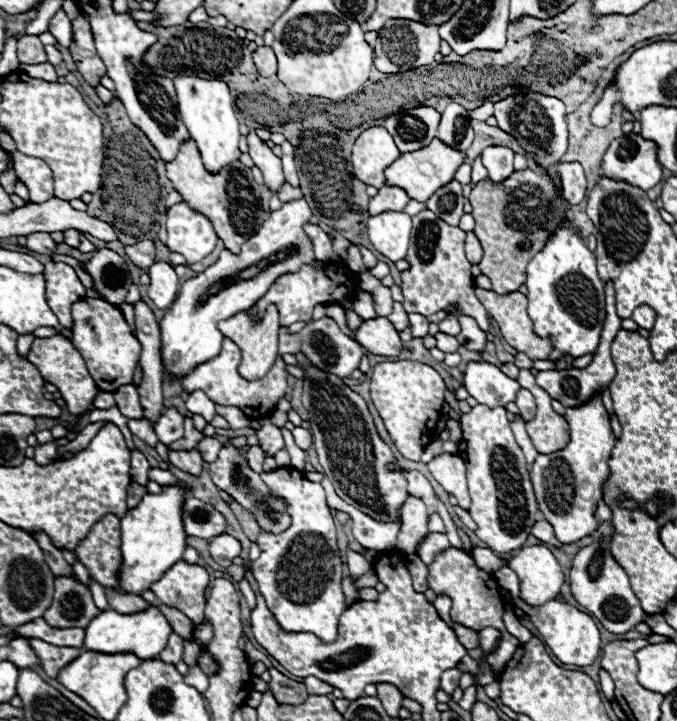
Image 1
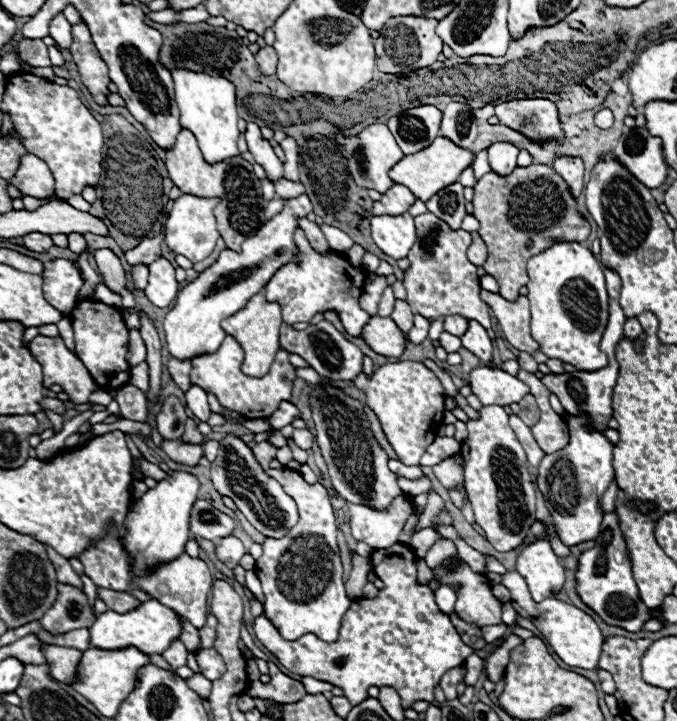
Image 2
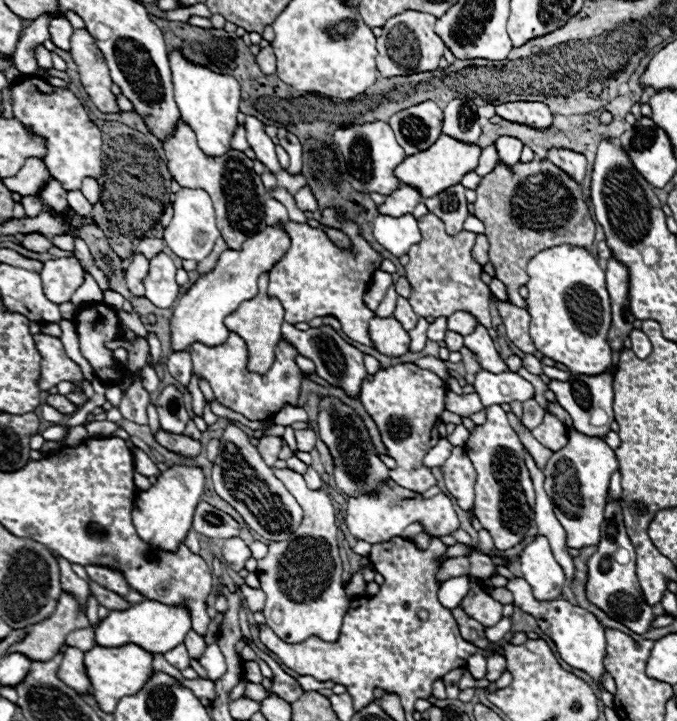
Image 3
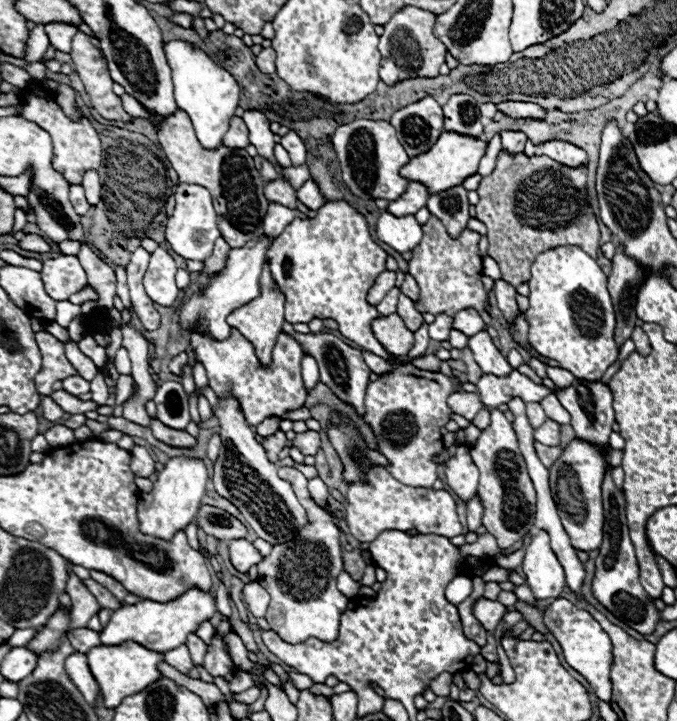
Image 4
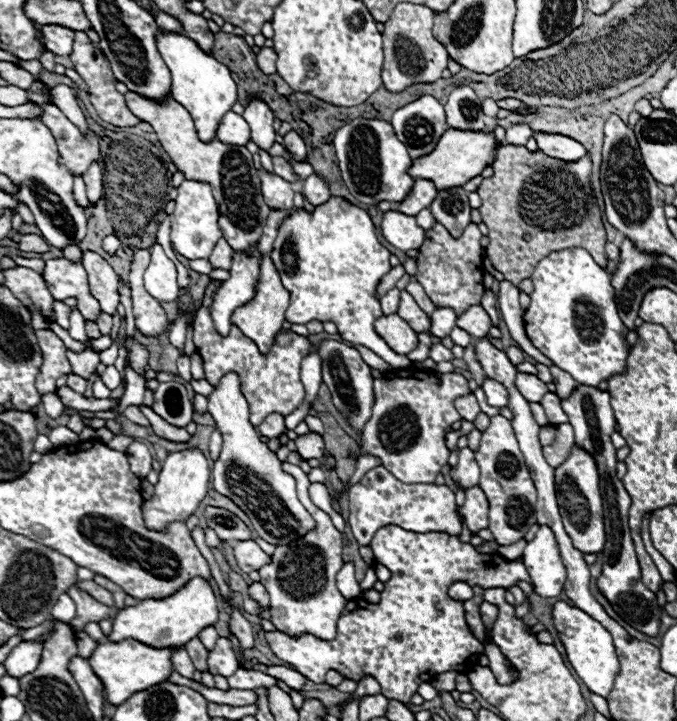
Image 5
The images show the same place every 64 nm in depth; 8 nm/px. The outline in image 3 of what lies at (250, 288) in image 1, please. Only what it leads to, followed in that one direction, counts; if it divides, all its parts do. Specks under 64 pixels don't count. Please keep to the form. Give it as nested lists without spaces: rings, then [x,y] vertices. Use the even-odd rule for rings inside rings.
[[[310,186],[300,188],[300,190],[294,194],[294,198],[296,198],[296,204],[298,204],[300,210],[304,210],[304,212],[314,212],[314,210],[318,210],[318,202],[316,202]],[[266,228],[260,234],[248,238],[240,250],[226,250],[216,264],[212,274],[200,276],[196,284],[180,298],[170,320],[170,336],[174,350],[186,350],[192,342],[204,342],[206,346],[218,346],[230,334],[224,326],[224,318],[232,314],[242,302],[258,294],[258,278],[280,260],[284,250],[290,246],[284,228]]]

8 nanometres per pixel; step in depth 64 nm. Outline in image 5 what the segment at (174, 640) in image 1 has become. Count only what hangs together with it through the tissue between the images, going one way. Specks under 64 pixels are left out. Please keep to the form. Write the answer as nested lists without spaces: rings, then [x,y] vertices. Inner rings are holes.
[[[180,648],[180,650],[172,656],[172,664],[174,664],[174,670],[176,670],[180,676],[192,680],[192,674],[194,674],[196,668],[194,668],[194,664],[192,664],[192,660],[190,660],[190,656],[188,656],[188,652],[186,652],[184,648]]]

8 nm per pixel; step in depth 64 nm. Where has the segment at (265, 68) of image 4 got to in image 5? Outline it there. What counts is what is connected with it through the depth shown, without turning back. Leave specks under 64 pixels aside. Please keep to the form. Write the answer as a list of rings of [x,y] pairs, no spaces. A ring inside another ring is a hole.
[[[262,48],[258,54],[256,54],[256,62],[260,66],[260,70],[264,74],[274,74],[276,72],[276,52],[274,48]]]

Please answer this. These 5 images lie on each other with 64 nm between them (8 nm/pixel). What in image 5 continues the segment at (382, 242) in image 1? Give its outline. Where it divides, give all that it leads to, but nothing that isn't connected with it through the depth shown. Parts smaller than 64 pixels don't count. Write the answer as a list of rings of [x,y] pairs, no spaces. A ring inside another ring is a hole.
[[[386,212],[380,228],[384,238],[402,252],[420,248],[424,242],[424,230],[416,224],[416,218],[402,212]]]

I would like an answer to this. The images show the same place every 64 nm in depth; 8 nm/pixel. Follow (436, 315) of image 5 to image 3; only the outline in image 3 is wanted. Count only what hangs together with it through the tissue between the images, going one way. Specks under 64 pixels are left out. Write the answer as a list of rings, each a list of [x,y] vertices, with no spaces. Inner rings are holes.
[[[436,318],[430,328],[428,328],[428,340],[434,340],[434,342],[442,342],[444,336],[448,332],[448,326],[446,326],[446,318]]]

